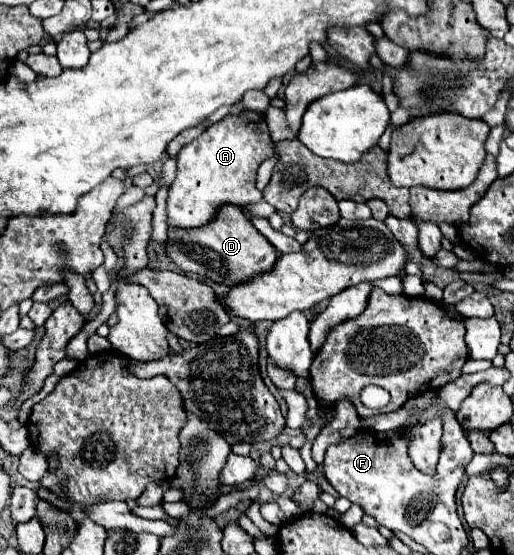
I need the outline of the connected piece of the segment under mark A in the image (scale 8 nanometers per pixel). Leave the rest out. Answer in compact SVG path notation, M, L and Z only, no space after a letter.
M247 110L211 124L199 138L183 146L177 156L177 176L167 196L167 226L199 228L211 222L227 204L245 206L263 200L263 194L255 188L255 176L259 164L271 156L271 136L263 114Z

